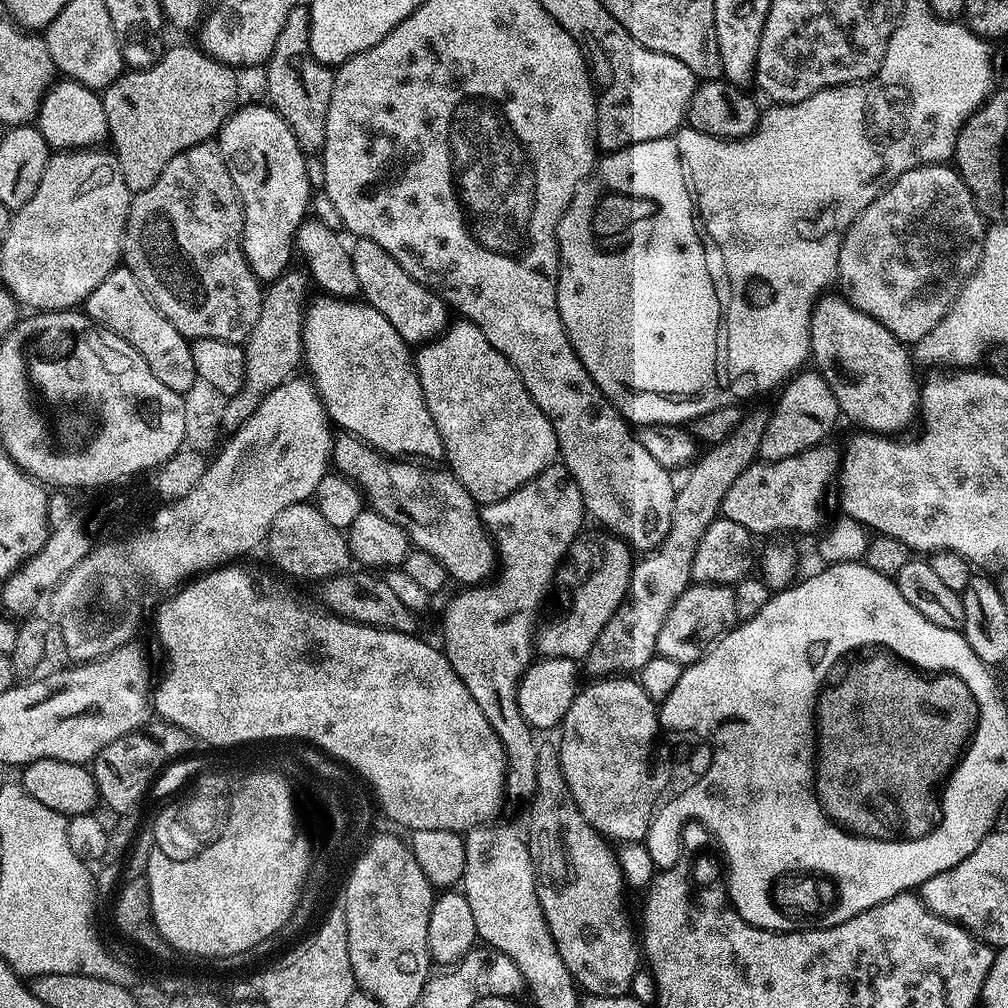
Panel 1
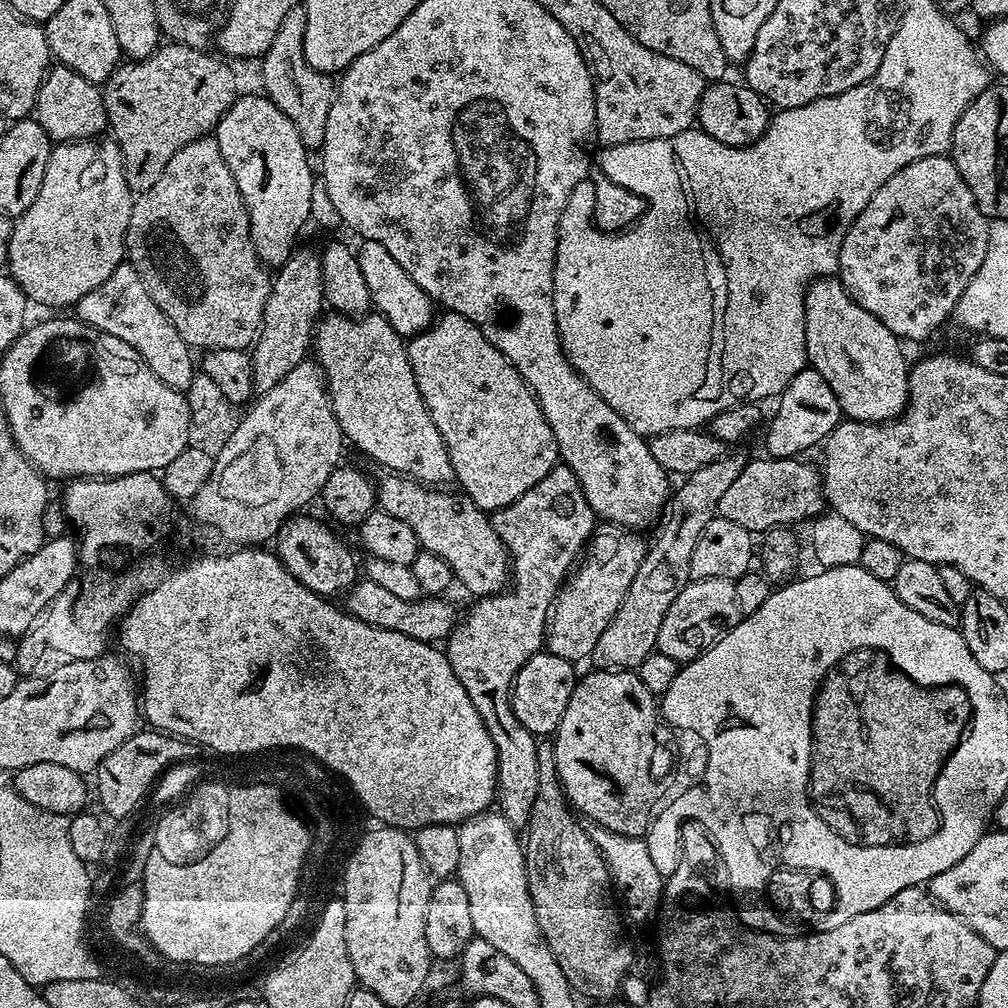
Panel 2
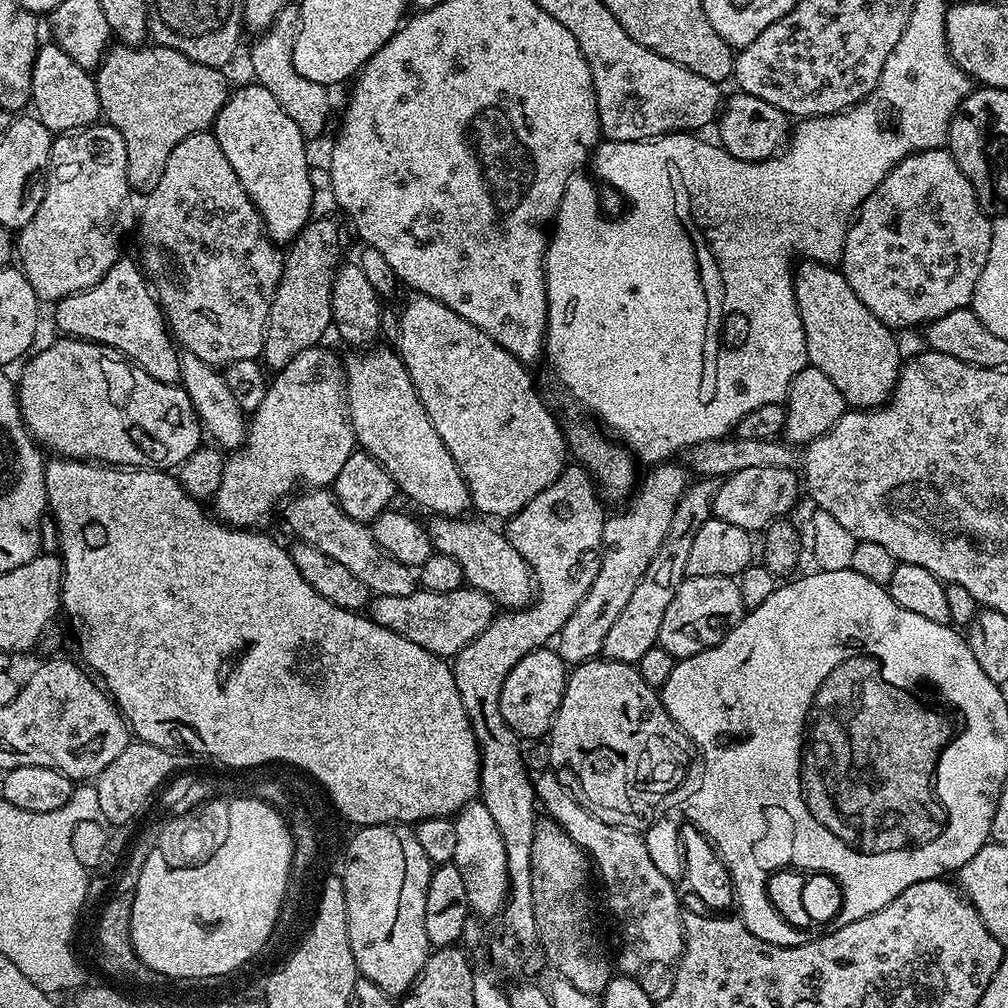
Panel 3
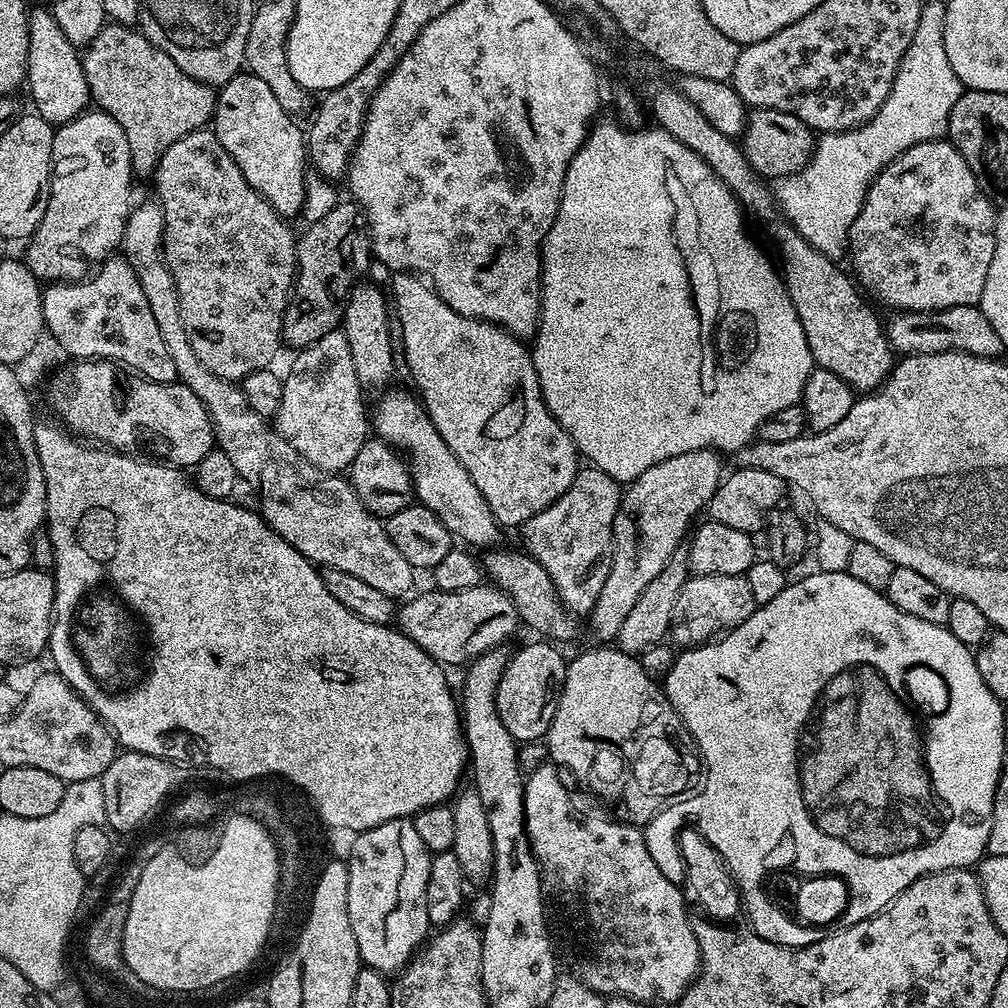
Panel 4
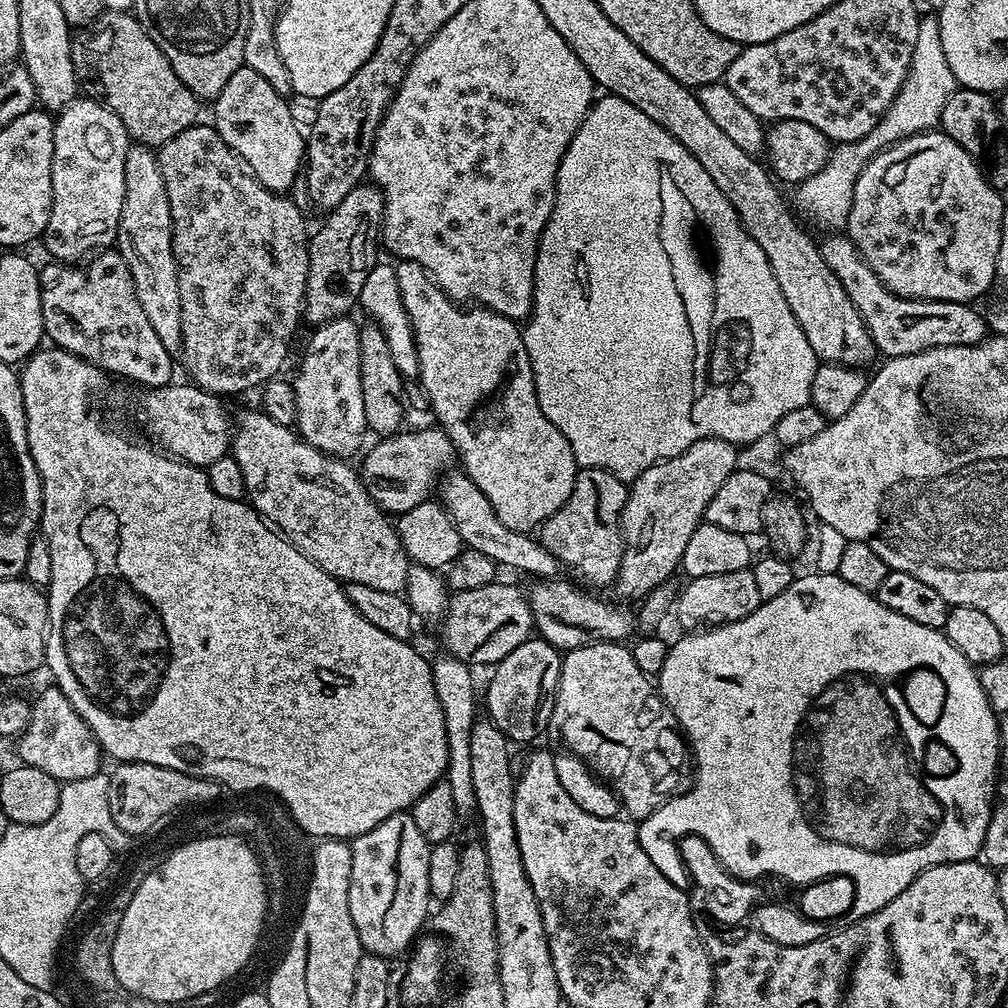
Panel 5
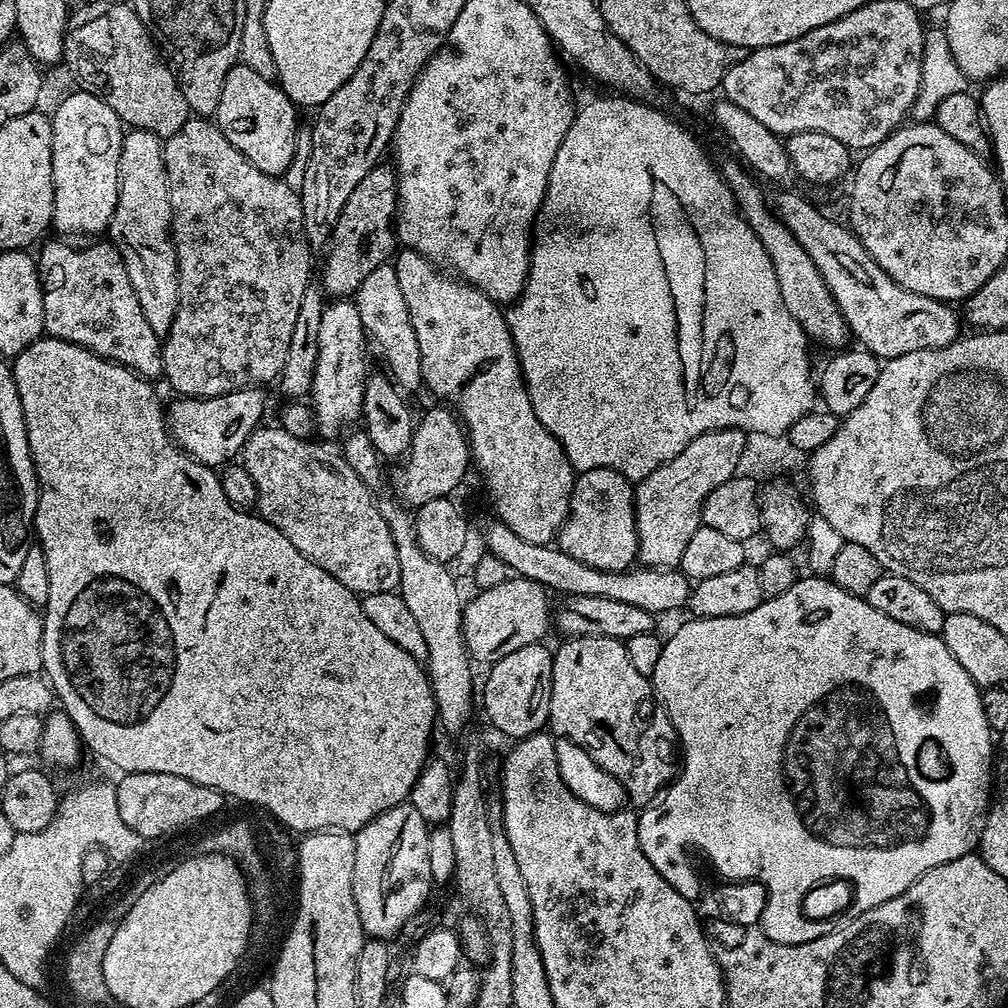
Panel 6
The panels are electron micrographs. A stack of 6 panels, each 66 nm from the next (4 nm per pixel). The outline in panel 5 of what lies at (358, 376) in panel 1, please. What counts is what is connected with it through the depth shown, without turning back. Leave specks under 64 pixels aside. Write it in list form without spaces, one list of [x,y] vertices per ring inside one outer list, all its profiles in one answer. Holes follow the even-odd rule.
[[[449,471],[439,481],[438,500],[448,509],[464,548],[479,550],[496,565],[504,567],[505,564],[516,572],[526,572],[532,576],[531,578],[551,580],[561,575],[560,561],[540,545],[535,535],[527,532],[512,532],[506,526],[502,526],[502,518],[494,514],[494,506],[490,506],[490,498],[486,498],[486,494],[482,494],[482,490],[474,486],[474,482],[464,471]]]

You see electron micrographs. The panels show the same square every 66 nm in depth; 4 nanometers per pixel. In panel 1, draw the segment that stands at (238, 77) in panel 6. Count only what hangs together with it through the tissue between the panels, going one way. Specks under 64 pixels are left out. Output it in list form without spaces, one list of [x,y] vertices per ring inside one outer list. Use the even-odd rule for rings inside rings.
[[[267,103],[248,104],[237,107],[231,118],[221,126],[218,143],[222,162],[226,162],[226,170],[230,170],[230,178],[234,178],[234,186],[240,195],[240,205],[244,211],[244,225],[240,231],[240,241],[246,262],[256,279],[271,282],[289,271],[288,264],[294,257],[294,241],[296,230],[310,212],[310,197],[314,189],[308,181],[308,164],[306,153],[298,146],[290,126],[276,113],[275,108]]]

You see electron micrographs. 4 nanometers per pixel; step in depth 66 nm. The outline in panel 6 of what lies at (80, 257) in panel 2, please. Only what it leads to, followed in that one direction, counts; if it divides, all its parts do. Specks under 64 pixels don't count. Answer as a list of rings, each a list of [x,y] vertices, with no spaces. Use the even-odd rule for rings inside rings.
[[[75,91],[50,116],[54,182],[52,228],[69,237],[76,236],[79,232],[103,233],[112,221],[114,210],[118,206],[118,166],[125,134],[118,114],[110,110],[106,101],[93,92]]]

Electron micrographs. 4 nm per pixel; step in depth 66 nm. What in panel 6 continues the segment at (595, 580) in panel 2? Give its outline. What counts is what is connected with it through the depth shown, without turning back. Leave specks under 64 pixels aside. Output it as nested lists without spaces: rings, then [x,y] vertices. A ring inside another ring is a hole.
[[[723,428],[702,434],[670,462],[658,466],[634,488],[636,554],[646,568],[679,569],[680,559],[694,530],[702,527],[700,511],[715,488],[735,476],[735,467],[746,443],[740,428]]]

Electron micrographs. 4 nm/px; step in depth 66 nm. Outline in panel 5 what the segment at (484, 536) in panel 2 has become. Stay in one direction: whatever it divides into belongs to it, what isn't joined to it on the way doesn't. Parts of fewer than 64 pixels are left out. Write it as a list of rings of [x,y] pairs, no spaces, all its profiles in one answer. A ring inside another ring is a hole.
[[[564,578],[551,580],[537,579],[531,589],[527,589],[528,605],[532,611],[532,623],[539,639],[550,642],[554,647],[567,650],[586,646],[587,644],[601,644],[602,642],[627,641],[627,636],[637,631],[638,616],[632,612],[627,603],[611,604],[608,600],[599,600],[599,595],[577,586],[567,584]]]

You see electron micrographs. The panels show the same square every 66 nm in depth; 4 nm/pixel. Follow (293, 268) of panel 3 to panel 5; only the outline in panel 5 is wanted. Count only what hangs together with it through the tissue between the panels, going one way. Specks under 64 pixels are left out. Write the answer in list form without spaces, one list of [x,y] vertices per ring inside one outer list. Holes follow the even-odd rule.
[[[362,182],[338,206],[334,206],[328,213],[328,221],[320,229],[311,233],[308,241],[308,277],[304,291],[304,307],[302,320],[306,325],[319,326],[336,320],[340,316],[348,316],[351,308],[360,303],[362,286],[372,267],[378,263],[376,255],[382,252],[382,221],[384,219],[384,196],[379,188],[371,182]]]

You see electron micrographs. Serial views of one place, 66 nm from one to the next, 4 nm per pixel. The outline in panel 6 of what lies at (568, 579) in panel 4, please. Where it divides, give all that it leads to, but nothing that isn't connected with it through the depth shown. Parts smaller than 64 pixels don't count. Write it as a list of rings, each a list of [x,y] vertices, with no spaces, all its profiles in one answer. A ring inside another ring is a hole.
[[[612,468],[577,475],[568,516],[558,533],[558,546],[570,558],[606,572],[626,572],[637,563],[634,484]]]

